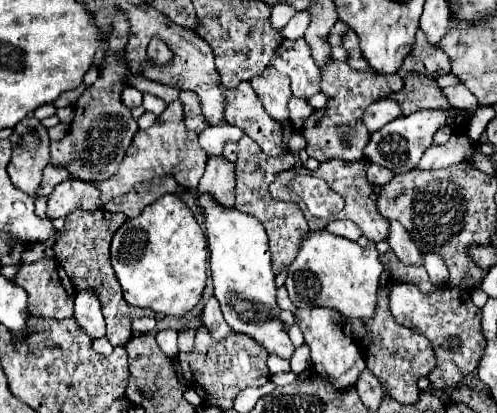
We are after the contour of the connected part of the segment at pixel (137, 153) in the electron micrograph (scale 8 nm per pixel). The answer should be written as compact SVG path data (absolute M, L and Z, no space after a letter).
M176 100L166 106L166 110L156 118L152 128L148 130L138 130L134 136L134 144L128 148L126 158L120 164L120 170L112 180L106 180L98 184L98 190L102 192L102 202L110 202L118 196L128 194L136 184L144 180L152 180L158 176L172 176L178 180L178 184L186 190L196 190L198 180L204 172L208 154L204 148L198 144L196 132L186 130L184 126L184 114L182 114L182 102Z

